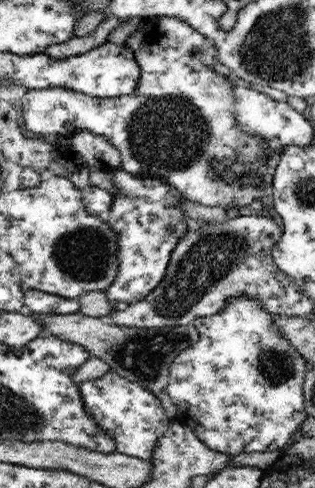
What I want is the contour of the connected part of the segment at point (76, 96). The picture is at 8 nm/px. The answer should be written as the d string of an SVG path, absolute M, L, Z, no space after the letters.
M154 16L145 18L125 44L136 50L140 70L136 92L116 99L97 99L84 93L68 91L66 88L27 90L17 105L28 135L44 138L46 135L56 134L62 138L71 137L74 130L91 130L92 133L107 137L108 141L116 146L124 171L144 179L161 178L173 185L181 193L181 197L208 207L218 206L225 209L226 204L240 204L246 207L265 195L271 195L270 187L241 187L235 183L223 183L217 177L215 163L220 160L222 166L232 162L232 170L238 173L244 171L245 177L248 177L248 172L252 172L262 174L269 180L272 178L269 175L274 172L276 160L272 159L272 163L268 163L270 167L265 167L265 163L261 161L265 148L263 141L259 137L245 135L237 129L233 121L233 97L229 91L230 80L227 79L229 74L216 73L211 69L214 65L220 65L213 41L179 19Z

